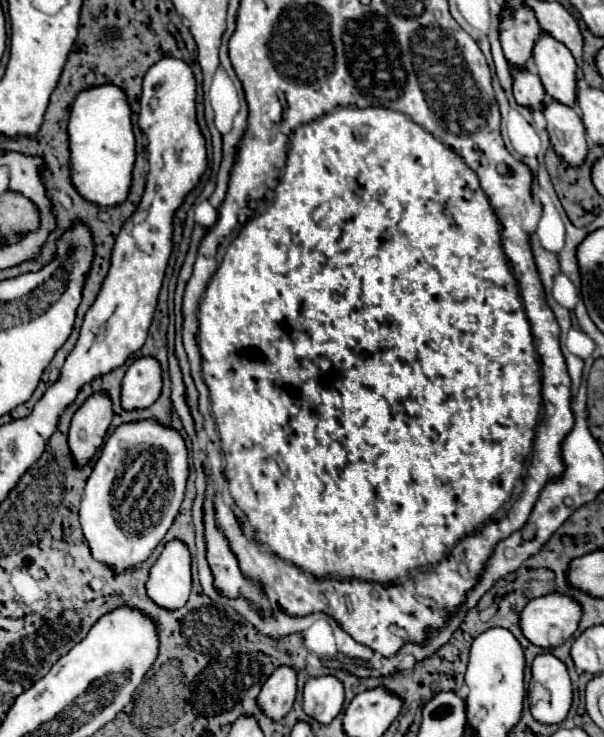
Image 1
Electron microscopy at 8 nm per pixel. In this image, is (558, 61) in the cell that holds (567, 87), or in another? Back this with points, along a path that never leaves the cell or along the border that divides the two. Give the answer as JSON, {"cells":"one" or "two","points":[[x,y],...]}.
{"cells":"one","points":[[563,83]]}

